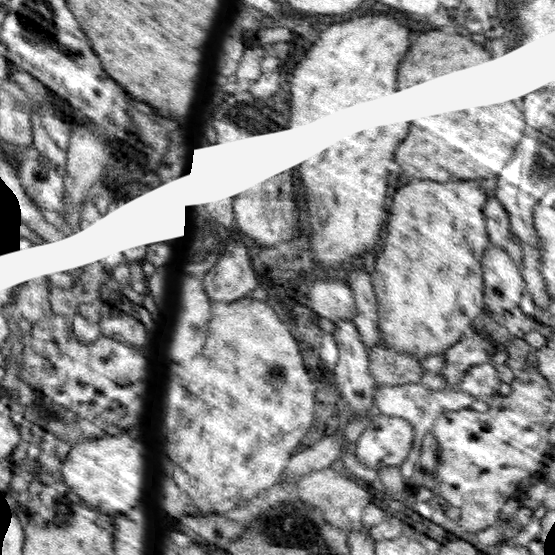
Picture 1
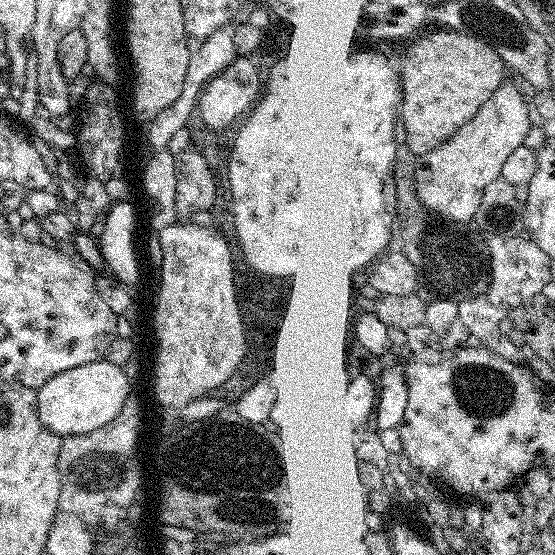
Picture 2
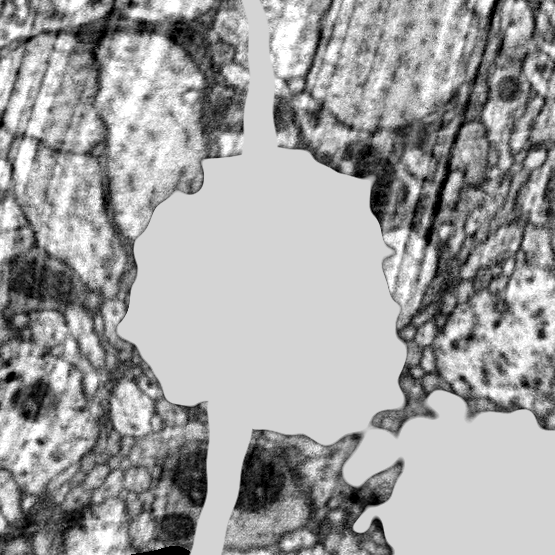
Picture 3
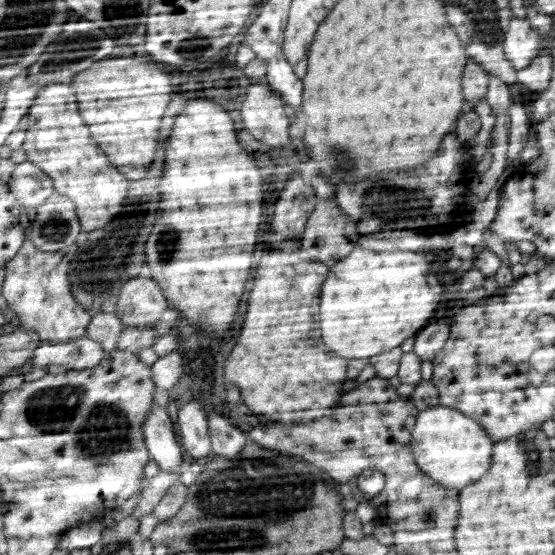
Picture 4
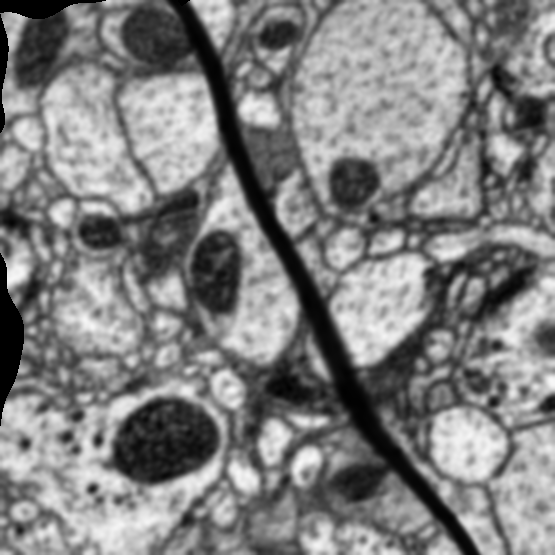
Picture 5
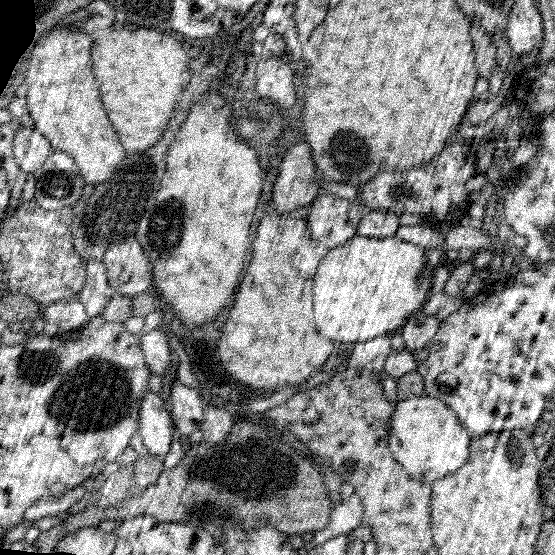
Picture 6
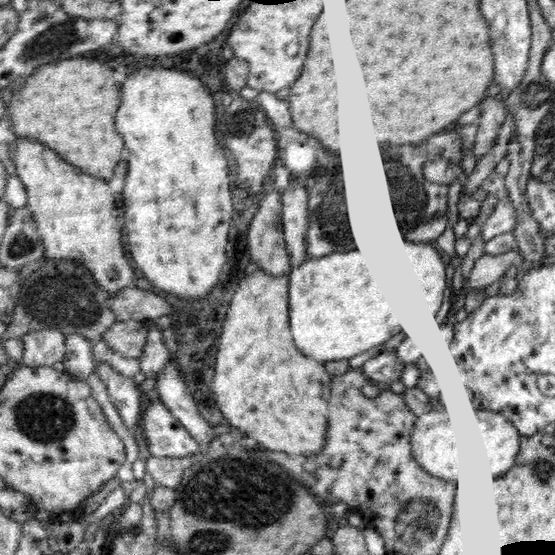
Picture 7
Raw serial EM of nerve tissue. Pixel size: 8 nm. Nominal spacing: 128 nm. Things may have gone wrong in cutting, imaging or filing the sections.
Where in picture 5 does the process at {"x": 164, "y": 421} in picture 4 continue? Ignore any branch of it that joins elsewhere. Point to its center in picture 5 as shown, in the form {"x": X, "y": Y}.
{"x": 246, "y": 480}

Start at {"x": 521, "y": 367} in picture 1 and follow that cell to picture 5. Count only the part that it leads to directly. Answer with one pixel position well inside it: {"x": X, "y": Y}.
{"x": 124, "y": 473}

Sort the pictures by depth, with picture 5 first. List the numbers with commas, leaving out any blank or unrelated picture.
5, 6, 4, 2, 7, 3, 1

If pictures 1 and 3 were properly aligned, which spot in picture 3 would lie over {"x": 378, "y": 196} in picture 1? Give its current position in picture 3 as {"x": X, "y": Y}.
{"x": 114, "y": 171}

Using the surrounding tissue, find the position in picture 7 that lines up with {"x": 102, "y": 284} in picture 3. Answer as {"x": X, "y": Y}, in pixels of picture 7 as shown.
{"x": 112, "y": 306}

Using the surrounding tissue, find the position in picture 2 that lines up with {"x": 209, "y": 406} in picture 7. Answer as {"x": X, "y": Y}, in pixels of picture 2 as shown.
{"x": 249, "y": 373}

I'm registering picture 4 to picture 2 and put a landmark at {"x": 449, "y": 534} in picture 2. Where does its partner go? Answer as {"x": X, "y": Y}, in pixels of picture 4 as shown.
{"x": 86, "y": 554}

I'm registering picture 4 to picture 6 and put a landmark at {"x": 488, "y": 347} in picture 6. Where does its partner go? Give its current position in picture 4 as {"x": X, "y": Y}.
{"x": 499, "y": 352}

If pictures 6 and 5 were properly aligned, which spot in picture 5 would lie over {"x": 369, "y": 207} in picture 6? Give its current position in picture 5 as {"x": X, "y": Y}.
{"x": 377, "y": 224}

